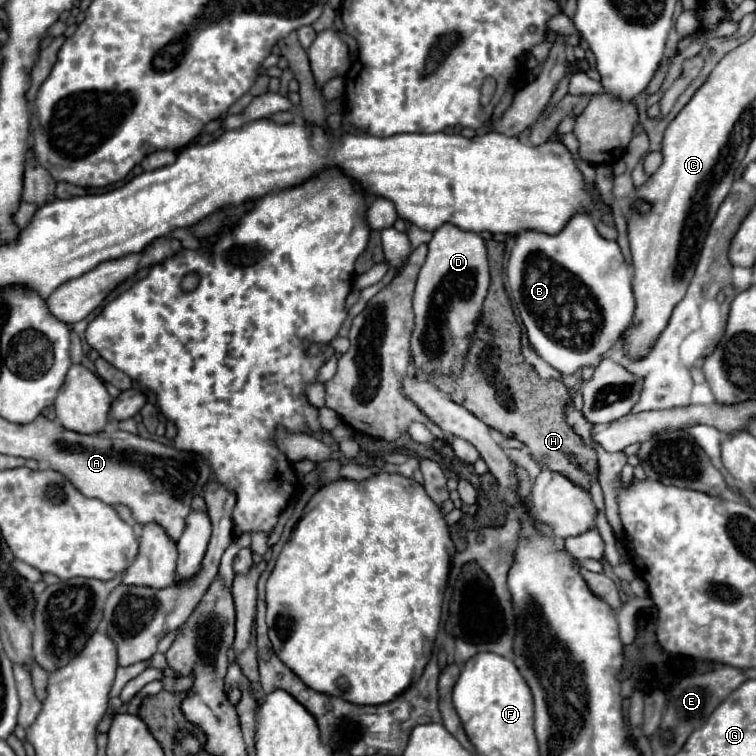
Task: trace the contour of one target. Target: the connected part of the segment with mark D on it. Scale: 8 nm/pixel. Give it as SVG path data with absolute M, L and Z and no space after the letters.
M453 224L439 226L429 242L429 254L421 266L413 298L415 328L411 334L411 358L419 376L427 376L435 370L443 374L461 372L463 354L469 350L487 288L489 262L485 240L475 232L459 230Z

